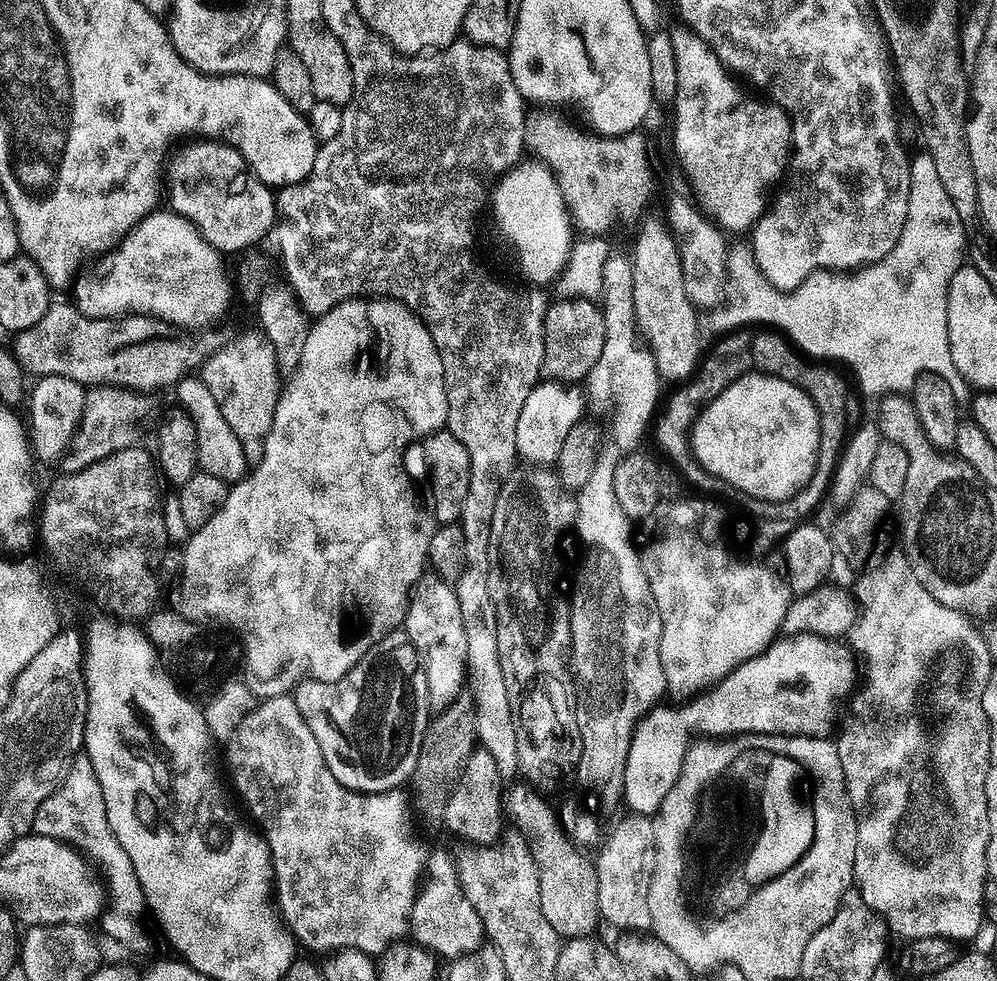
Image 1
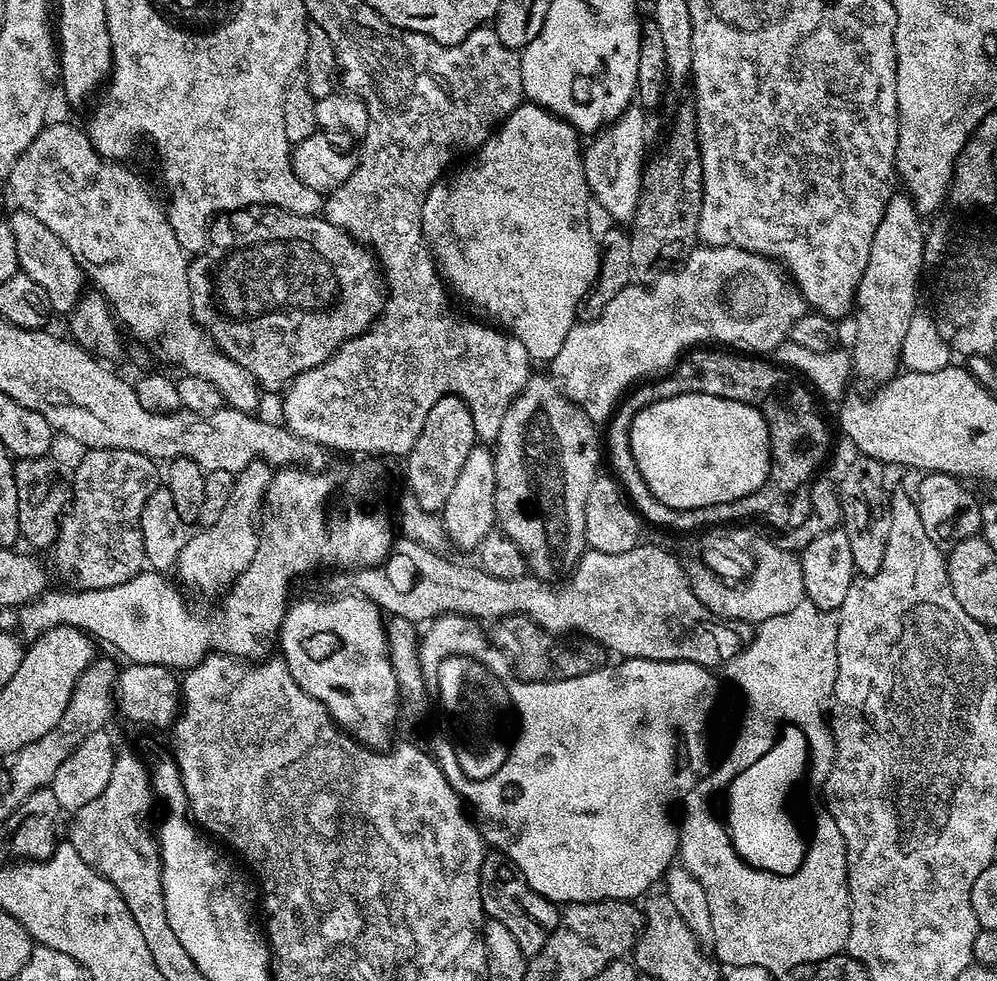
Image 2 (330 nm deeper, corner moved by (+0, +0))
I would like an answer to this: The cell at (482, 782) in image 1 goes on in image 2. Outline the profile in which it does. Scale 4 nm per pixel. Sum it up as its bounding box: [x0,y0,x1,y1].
[480,850,561,958]

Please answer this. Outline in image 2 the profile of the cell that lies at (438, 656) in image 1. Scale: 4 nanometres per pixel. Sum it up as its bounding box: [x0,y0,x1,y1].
[442,444,497,549]

